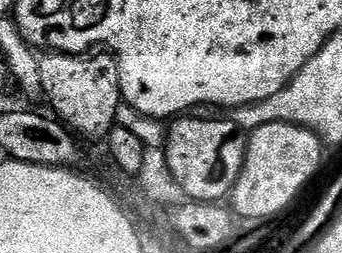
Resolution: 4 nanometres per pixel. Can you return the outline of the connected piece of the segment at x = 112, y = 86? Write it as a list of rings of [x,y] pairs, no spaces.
[[[45,53],[40,58],[40,89],[52,105],[51,113],[81,139],[107,139],[112,127],[117,125],[116,118],[122,105],[120,66],[111,53]]]

